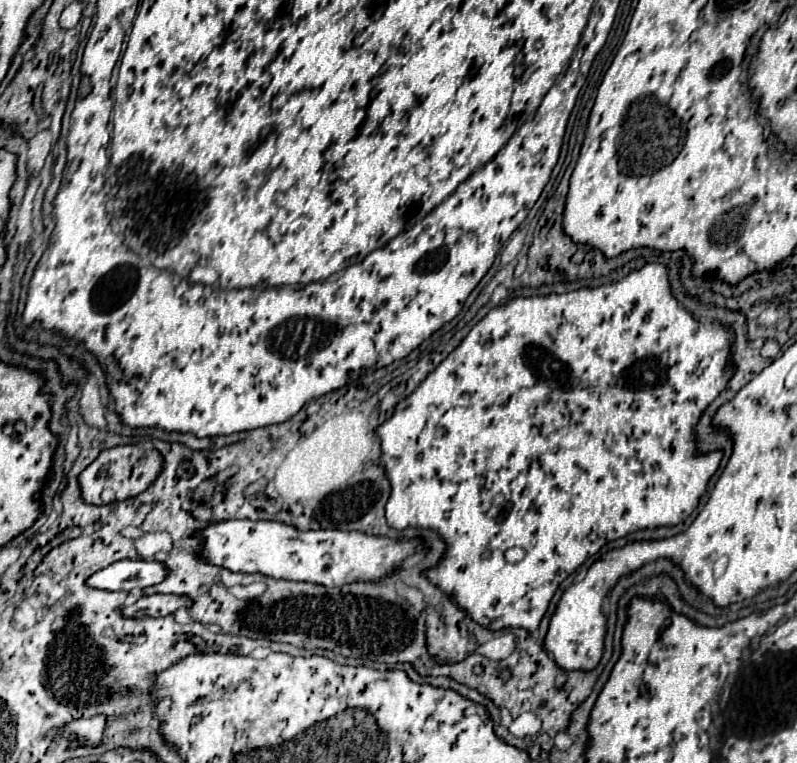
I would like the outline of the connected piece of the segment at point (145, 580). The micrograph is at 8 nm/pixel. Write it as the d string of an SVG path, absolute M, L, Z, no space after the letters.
M125 559L125 561L115 561L105 569L99 569L85 583L89 587L105 589L105 591L131 591L135 587L145 589L149 585L157 585L165 577L167 577L167 569L157 561Z

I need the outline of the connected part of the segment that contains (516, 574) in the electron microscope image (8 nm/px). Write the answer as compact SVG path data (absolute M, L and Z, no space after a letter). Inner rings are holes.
M647 263L643 265L641 269L635 269L631 271L629 275L625 275L623 279L619 281L613 281L613 283L607 283L607 285L601 285L601 287L593 287L593 289L575 289L575 291L569 291L569 293L549 293L549 295L535 295L535 297L515 297L511 301L507 301L505 305L499 305L499 307L493 307L493 311L489 311L471 331L469 335L459 343L459 347L455 347L447 359L443 359L423 381L421 385L409 395L405 397L403 401L399 401L393 409L393 415L381 423L377 427L377 437L381 439L381 469L385 471L385 477L389 479L391 483L391 495L389 495L389 501L385 505L385 517L387 517L387 523L389 527L397 529L397 531L403 531L407 527L415 527L415 529L433 529L447 545L441 561L433 567L433 569L427 569L423 571L423 575L435 585L439 587L445 595L449 595L457 607L461 607L463 611L467 611L467 615L479 623L481 627L485 629L491 629L491 631L499 631L499 629L527 629L527 631L537 631L537 625L541 623L547 607L549 607L549 601L553 599L557 587L561 585L561 581L565 581L579 565L585 563L587 557L599 553L599 549L619 537L625 537L629 533L635 533L639 529L657 529L657 527L673 527L673 525L679 525L681 521L685 521L697 507L701 495L705 493L707 489L707 483L709 479L713 477L713 473L717 471L719 467L719 461L723 457L723 451L709 451L709 453L699 453L697 451L697 437L695 437L695 425L699 423L701 419L701 413L709 407L709 403L727 387L727 381L733 377L735 373L735 365L731 361L731 345L733 345L733 331L721 323L709 323L709 325L701 325L691 311L687 311L683 305L679 305L679 301L673 297L671 293L671 287L669 287L669 269L665 265L659 265L659 263ZM511 547L521 547L525 551L525 557L517 563L507 563L505 561L505 551L511 549Z

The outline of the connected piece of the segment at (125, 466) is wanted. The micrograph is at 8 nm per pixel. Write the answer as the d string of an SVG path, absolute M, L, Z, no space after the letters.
M137 445L105 449L97 455L97 459L91 465L87 465L79 473L77 479L79 479L81 497L85 503L91 503L91 505L103 505L101 491L105 491L105 489L111 489L115 493L113 501L123 501L123 499L135 497L153 483L153 479L161 471L161 465L163 465L163 459L155 449L141 449Z

